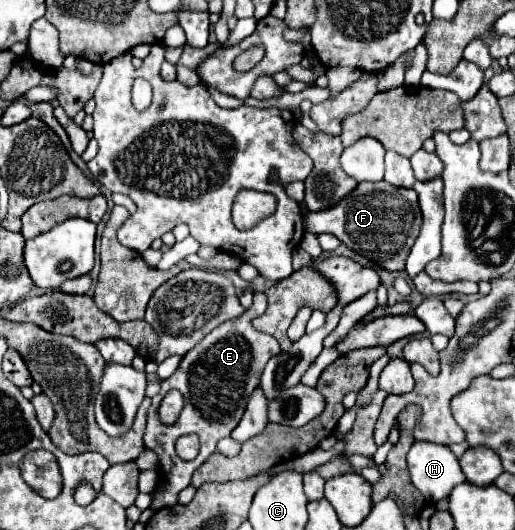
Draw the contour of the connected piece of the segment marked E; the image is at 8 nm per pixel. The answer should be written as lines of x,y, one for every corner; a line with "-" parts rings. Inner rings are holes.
254,292
254,304
250,310
246,310
240,318
224,322
222,326
218,326
218,330
214,330
206,338
202,338
202,342
198,342
198,346
194,346
182,358
178,370
170,378
162,380
162,388
152,398
152,406
148,408
148,424
146,424
146,432
144,432
144,446
158,454
162,478
166,478
166,490
156,492
152,496
152,510
176,506
176,496
180,490
184,490
190,484
194,470
210,454
216,452
218,440
230,436
230,432
238,426
238,422
246,410
248,396
260,384
260,376
262,376
266,362
280,352
280,346
274,336
262,334
252,326
252,320
262,316
264,310
266,310
264,292
-
172,388
182,392
184,410
174,426
164,426
158,420
158,406
-
184,434
198,434
198,438
200,438
200,454
190,462
180,460
174,450
176,440

